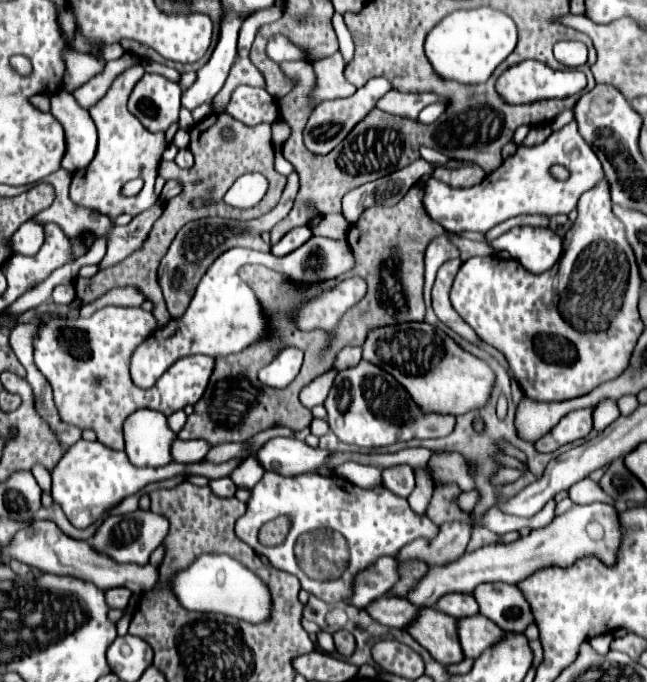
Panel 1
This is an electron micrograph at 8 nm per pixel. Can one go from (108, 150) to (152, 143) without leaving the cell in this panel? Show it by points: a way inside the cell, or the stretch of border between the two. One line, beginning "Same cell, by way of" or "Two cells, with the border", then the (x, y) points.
Same cell, by way of (130, 142)

